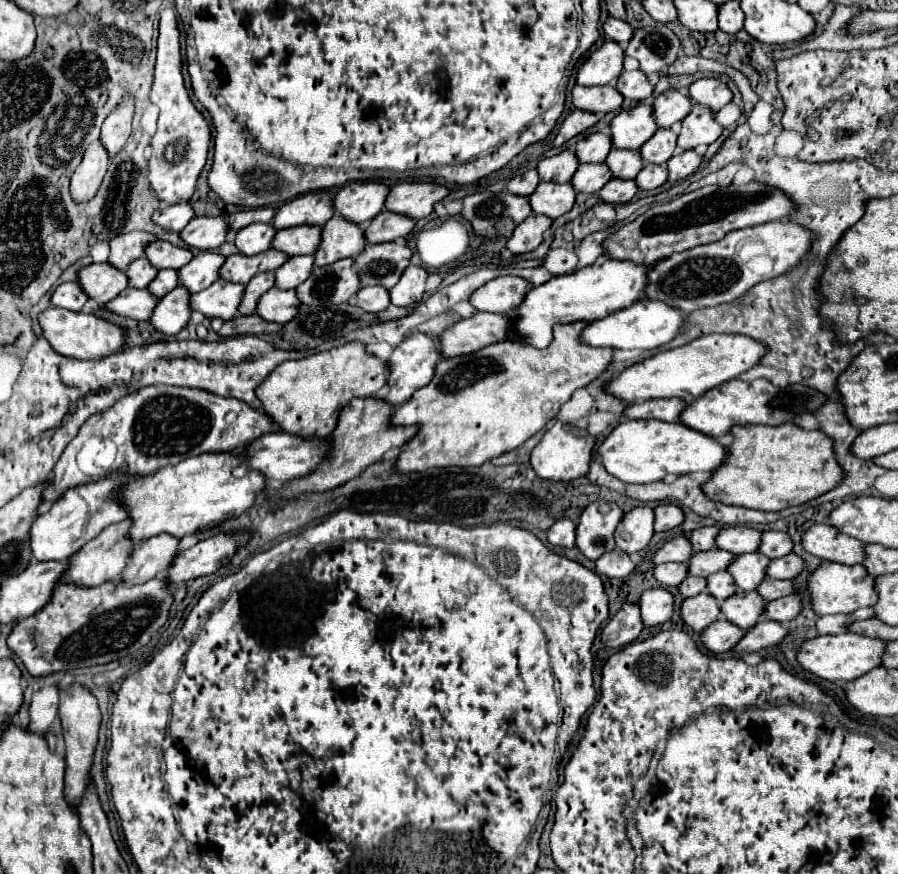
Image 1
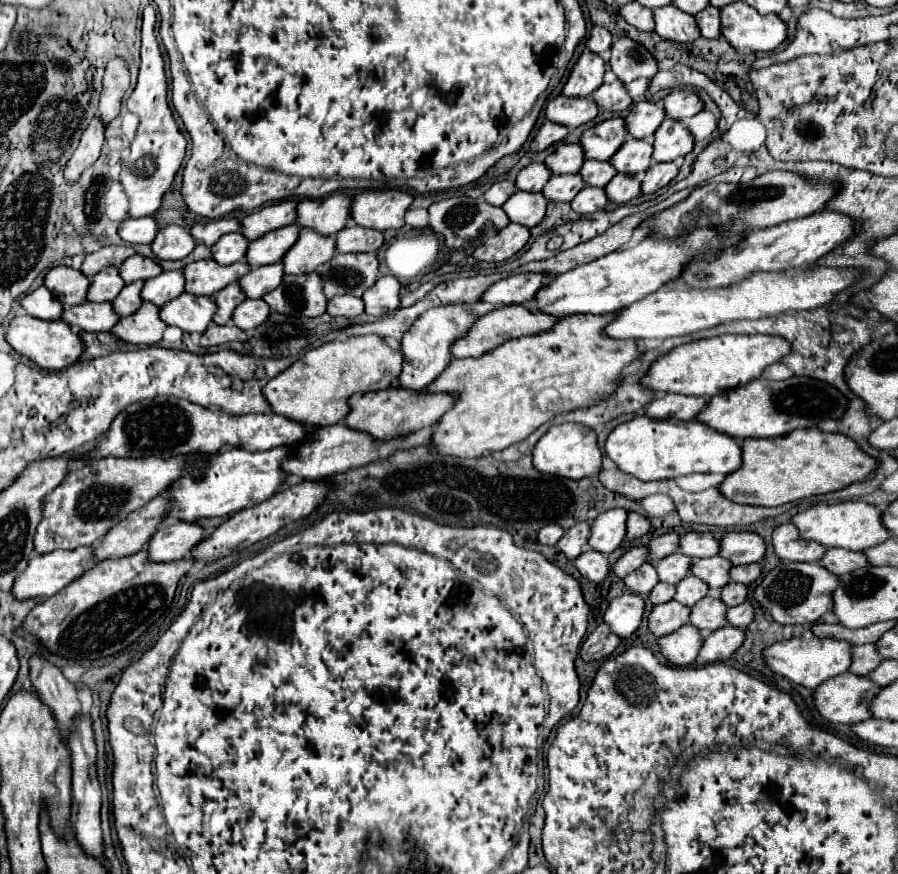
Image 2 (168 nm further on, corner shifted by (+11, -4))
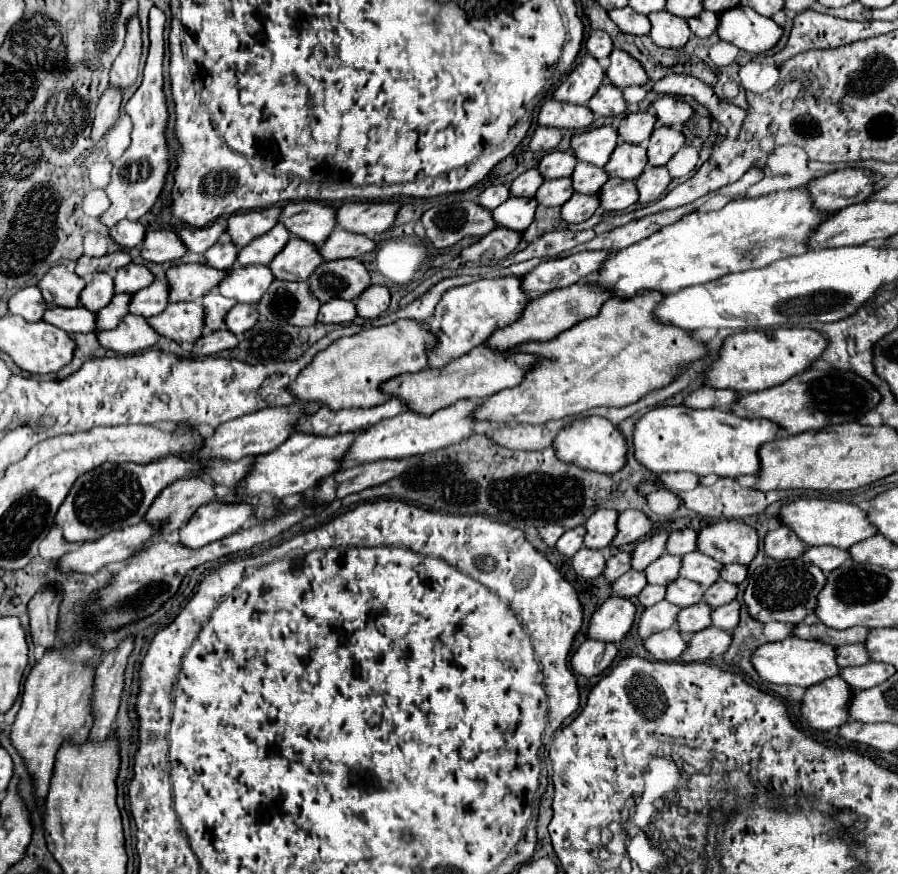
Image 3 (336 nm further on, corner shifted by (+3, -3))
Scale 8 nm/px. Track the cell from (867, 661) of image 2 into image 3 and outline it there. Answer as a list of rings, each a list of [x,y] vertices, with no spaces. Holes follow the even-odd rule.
[[[848,644],[848,646],[838,648],[836,652],[838,652],[838,664],[842,668],[862,666],[862,664],[870,662],[870,656],[868,656],[868,650],[866,650],[864,644]]]

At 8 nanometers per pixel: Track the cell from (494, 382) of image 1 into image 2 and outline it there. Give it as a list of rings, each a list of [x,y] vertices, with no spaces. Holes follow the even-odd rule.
[[[612,313],[610,317],[564,317],[546,333],[510,339],[478,359],[452,359],[448,369],[442,371],[432,385],[428,385],[428,391],[452,391],[458,395],[456,405],[434,427],[432,443],[438,453],[454,457],[480,457],[500,451],[512,443],[524,441],[534,429],[558,413],[592,407],[614,395],[622,369],[642,355],[636,341],[612,341],[612,337],[602,337],[602,329],[614,321],[614,315],[618,313]]]

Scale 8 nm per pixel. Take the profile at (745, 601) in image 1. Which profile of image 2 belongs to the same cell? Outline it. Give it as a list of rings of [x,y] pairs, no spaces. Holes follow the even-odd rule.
[[[704,597],[698,601],[698,605],[690,607],[690,623],[698,629],[716,631],[726,625],[726,605],[722,605],[722,599],[718,597]]]

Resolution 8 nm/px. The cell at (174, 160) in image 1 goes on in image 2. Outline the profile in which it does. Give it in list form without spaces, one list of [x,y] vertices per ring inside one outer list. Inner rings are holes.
[[[152,5],[144,7],[142,13],[142,63],[140,63],[140,75],[138,83],[132,91],[132,95],[126,101],[126,107],[130,113],[136,113],[140,119],[140,125],[136,129],[136,137],[130,145],[130,155],[120,161],[122,173],[120,183],[130,199],[128,215],[130,217],[146,217],[158,211],[164,193],[170,189],[176,171],[180,169],[180,163],[186,155],[186,139],[178,131],[178,125],[172,117],[172,111],[168,107],[166,99],[166,73],[164,73],[164,59],[158,47],[158,41],[154,37],[154,25],[156,25],[156,13]]]

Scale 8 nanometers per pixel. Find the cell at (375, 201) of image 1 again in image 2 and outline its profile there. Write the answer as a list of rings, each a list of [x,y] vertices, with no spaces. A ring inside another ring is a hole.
[[[334,193],[330,197],[310,201],[302,199],[298,203],[298,227],[310,227],[320,235],[336,235],[348,225],[350,219],[350,197],[344,193]]]

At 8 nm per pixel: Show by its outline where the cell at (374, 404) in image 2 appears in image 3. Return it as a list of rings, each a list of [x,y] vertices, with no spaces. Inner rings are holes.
[[[478,346],[478,348],[470,350],[466,356],[450,362],[442,370],[424,368],[416,374],[402,374],[402,376],[396,376],[396,378],[384,382],[380,386],[380,390],[384,394],[390,394],[390,398],[406,400],[406,408],[410,412],[416,412],[416,414],[422,412],[422,416],[430,416],[442,408],[456,404],[458,400],[470,400],[470,398],[484,400],[504,388],[514,388],[536,360],[538,358],[530,356],[530,354],[514,354],[510,358],[504,358],[504,352],[496,352],[486,346]]]

